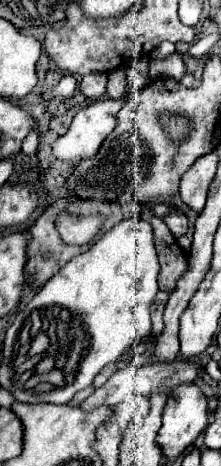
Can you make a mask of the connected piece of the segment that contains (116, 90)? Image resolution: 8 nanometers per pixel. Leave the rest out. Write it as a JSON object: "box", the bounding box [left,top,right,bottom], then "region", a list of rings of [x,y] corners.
{"box":[106,68,128,98],"region":[[[118,68],[118,70],[112,70],[108,74],[108,86],[106,86],[106,92],[110,98],[122,98],[122,94],[126,92],[126,86],[128,86],[128,78],[126,78],[126,70],[124,68]]]}

